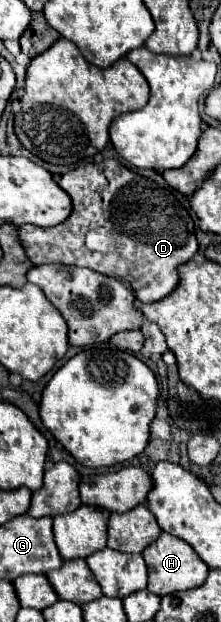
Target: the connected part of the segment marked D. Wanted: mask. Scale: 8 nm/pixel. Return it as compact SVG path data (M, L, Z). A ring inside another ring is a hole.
M102 160L100 164L102 166L80 166L58 180L58 186L72 198L72 214L52 228L40 228L32 224L20 226L18 238L22 242L22 248L32 264L60 262L72 266L86 266L100 274L132 284L130 288L136 292L136 298L140 302L158 302L176 290L178 266L192 260L192 256L198 250L194 222L186 208L180 202L176 202L176 198L166 196L164 188L160 188L156 182L134 174L118 160Z

